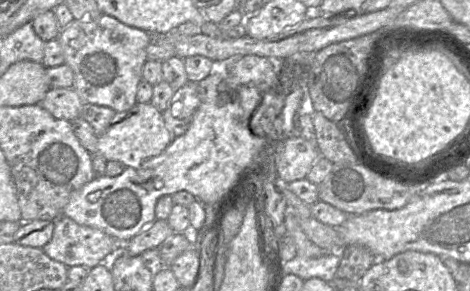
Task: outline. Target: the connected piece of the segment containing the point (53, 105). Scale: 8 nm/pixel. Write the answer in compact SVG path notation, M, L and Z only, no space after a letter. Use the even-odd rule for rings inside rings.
M51 88L37 105L57 119L71 121L80 117L84 104L73 88Z

